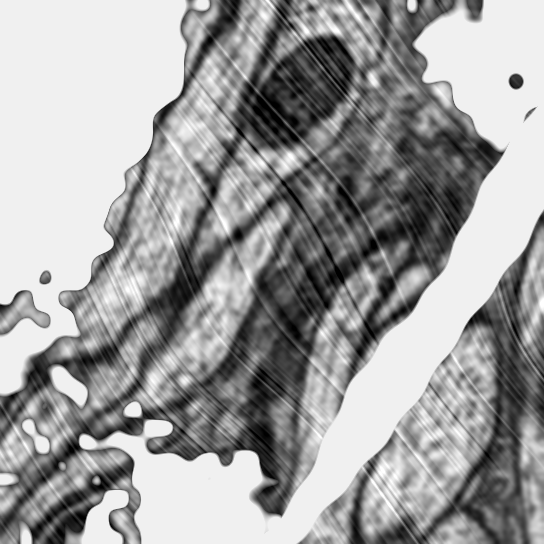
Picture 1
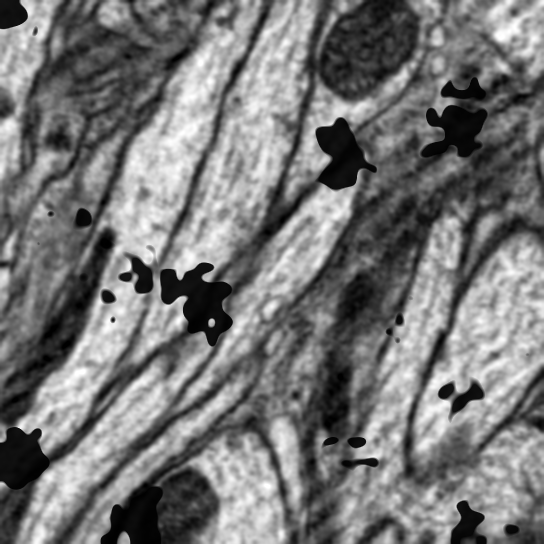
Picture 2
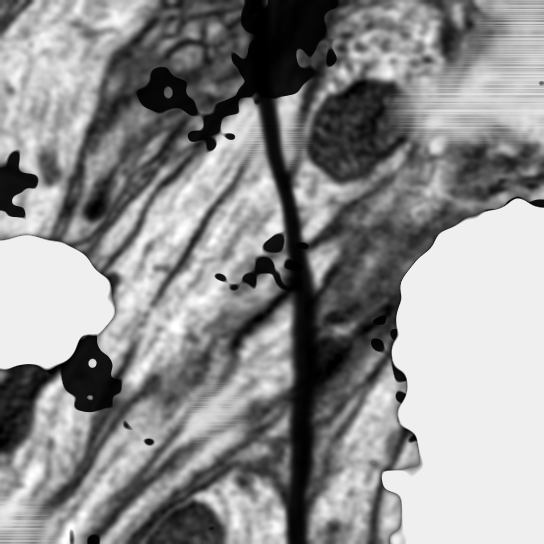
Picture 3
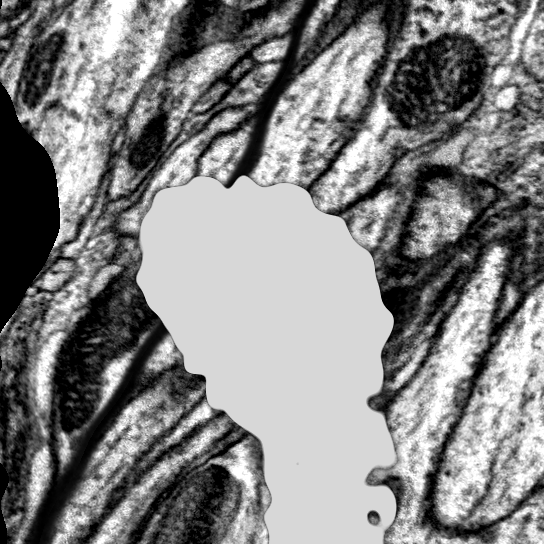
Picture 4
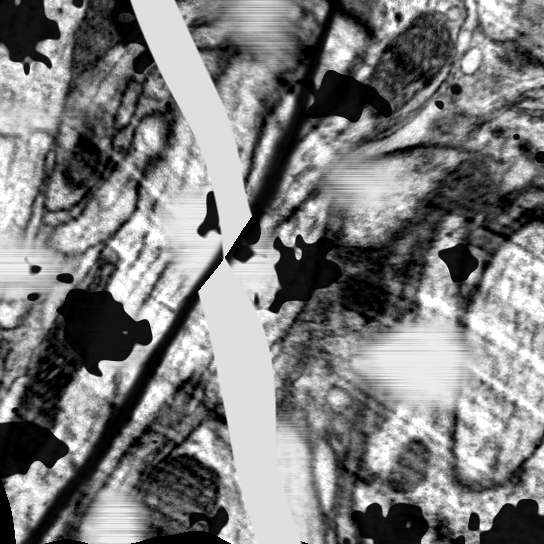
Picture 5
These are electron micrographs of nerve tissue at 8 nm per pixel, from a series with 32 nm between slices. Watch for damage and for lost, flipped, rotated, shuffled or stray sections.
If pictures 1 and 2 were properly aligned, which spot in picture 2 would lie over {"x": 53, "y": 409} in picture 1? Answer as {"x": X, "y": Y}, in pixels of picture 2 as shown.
{"x": 149, "y": 391}

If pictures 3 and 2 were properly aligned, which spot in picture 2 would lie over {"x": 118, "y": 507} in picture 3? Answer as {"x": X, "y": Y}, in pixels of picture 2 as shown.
{"x": 115, "y": 465}

